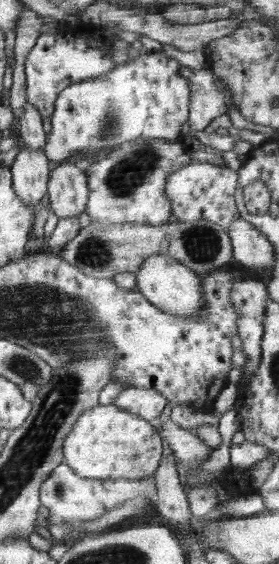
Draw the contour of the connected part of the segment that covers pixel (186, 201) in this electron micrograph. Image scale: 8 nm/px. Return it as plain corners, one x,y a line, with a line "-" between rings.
194,162
168,176
167,195
172,201
173,222
197,223
199,220
217,222
228,228
241,218
237,191
241,186
240,173
228,167

